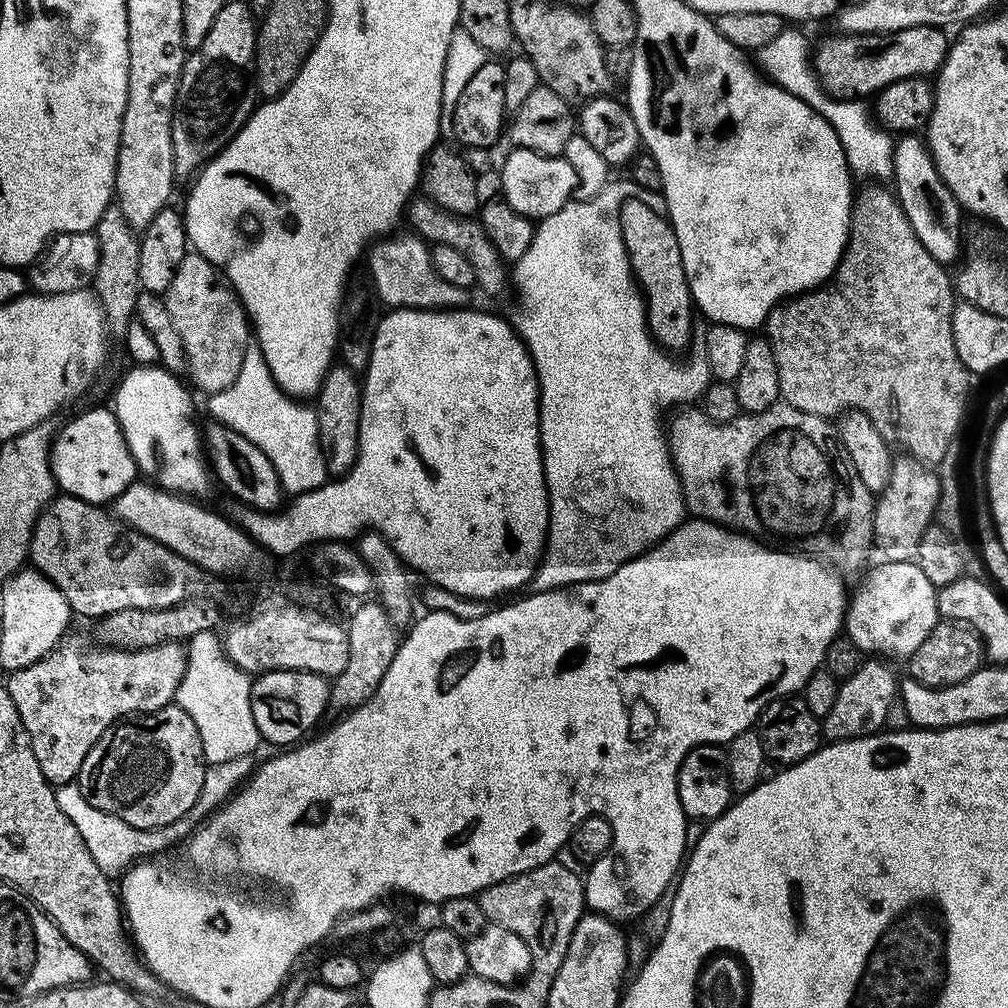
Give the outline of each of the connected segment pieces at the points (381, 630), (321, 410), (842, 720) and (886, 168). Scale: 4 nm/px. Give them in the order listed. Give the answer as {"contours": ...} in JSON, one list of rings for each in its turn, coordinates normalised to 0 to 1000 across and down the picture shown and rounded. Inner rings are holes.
{"contours":[[[[361,595],[343,617],[345,636],[347,637],[347,654],[343,657],[343,665],[335,669],[327,679],[327,702],[333,708],[348,706],[350,702],[359,700],[375,685],[379,677],[379,669],[387,665],[387,657],[391,657],[391,649],[397,643],[398,628],[387,615],[376,596]]],[[[340,359],[334,360],[323,371],[316,389],[312,394],[312,408],[315,419],[317,444],[326,469],[344,470],[349,467],[357,449],[357,394],[359,377]]],[[[873,653],[858,654],[853,664],[834,678],[827,704],[823,704],[823,708],[815,714],[818,735],[845,734],[858,727],[868,728],[878,721],[883,702],[891,694],[891,675],[889,679],[884,661],[884,658]]],[[[779,28],[767,42],[753,48],[748,54],[748,62],[759,76],[789,96],[796,97],[810,112],[815,113],[823,121],[823,125],[826,125],[828,132],[831,133],[832,141],[839,153],[842,171],[846,176],[863,177],[865,179],[862,180],[865,181],[879,181],[877,180],[879,178],[882,180],[886,176],[888,151],[886,136],[865,118],[858,100],[828,99],[821,94],[805,64],[805,57],[806,52],[804,44],[802,48],[801,38],[790,30]]]]}

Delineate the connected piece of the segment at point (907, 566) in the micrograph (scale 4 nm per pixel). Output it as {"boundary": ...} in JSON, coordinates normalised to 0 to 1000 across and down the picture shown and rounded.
{"boundary":[[[883,556],[872,559],[858,571],[849,587],[846,586],[838,603],[837,627],[858,650],[901,655],[933,617],[929,591],[931,585],[908,557]]]}

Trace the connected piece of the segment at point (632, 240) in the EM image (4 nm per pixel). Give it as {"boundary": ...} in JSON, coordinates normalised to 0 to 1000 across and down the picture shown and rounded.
{"boundary":[[[623,197],[615,206],[615,236],[623,249],[627,273],[641,299],[643,328],[660,347],[682,346],[687,334],[687,290],[683,287],[681,268],[677,264],[677,248],[667,222],[638,200]]]}

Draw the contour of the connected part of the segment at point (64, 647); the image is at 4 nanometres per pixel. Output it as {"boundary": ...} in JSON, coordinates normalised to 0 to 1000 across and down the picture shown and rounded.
{"boundary":[[[61,638],[52,644],[47,651],[43,651],[38,657],[26,661],[22,665],[11,668],[7,672],[6,678],[10,685],[10,692],[14,692],[14,700],[18,700],[18,708],[22,712],[22,720],[26,720],[26,728],[30,732],[30,740],[34,744],[34,752],[38,752],[38,760],[42,760],[42,768],[48,773],[49,778],[59,780],[61,778],[72,777],[78,771],[81,756],[85,756],[85,748],[101,732],[101,728],[106,722],[112,721],[116,716],[130,712],[140,706],[152,706],[158,702],[164,702],[165,699],[172,697],[175,693],[175,686],[185,669],[185,657],[187,648],[182,638],[158,639],[148,643],[121,643],[118,641],[103,641],[107,643],[90,643],[87,639],[67,639]]]}

